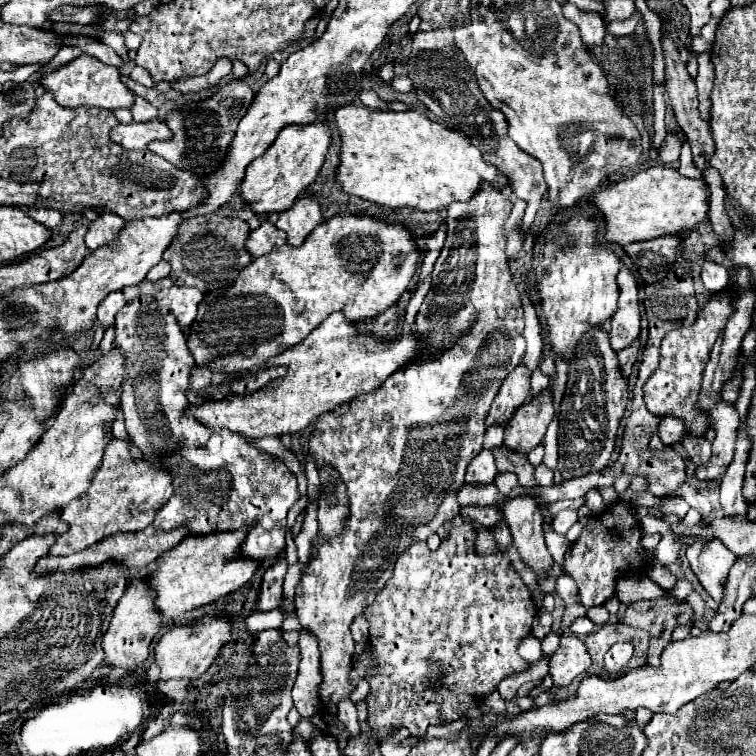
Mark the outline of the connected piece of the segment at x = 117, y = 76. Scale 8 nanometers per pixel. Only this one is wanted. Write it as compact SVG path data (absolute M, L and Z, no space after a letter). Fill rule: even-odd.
M81 54L79 58L71 60L69 64L65 64L63 68L45 74L41 78L41 84L53 92L55 100L59 100L59 104L63 108L79 108L79 106L87 106L87 108L105 108L105 110L119 110L119 108L133 108L135 102L135 94L121 82L121 72L115 66L107 66L101 60Z

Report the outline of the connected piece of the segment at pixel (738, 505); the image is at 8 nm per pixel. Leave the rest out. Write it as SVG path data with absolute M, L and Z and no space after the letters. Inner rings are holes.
M745 424L741 426L737 446L735 446L735 458L729 464L723 480L721 480L721 508L725 516L744 516L747 514L747 502L741 496L741 484L743 484L743 472L749 456L749 438L745 434Z

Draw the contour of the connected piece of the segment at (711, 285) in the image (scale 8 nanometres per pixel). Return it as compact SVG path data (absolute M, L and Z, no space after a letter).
M705 260L701 266L701 280L709 292L721 292L721 288L727 288L729 272L721 264L713 260Z

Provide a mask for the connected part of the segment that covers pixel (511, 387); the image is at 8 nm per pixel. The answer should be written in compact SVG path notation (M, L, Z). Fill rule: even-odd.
M519 364L499 386L499 392L491 404L491 410L487 414L487 426L495 422L505 422L513 416L519 404L523 404L531 396L529 388L531 370L525 364Z

